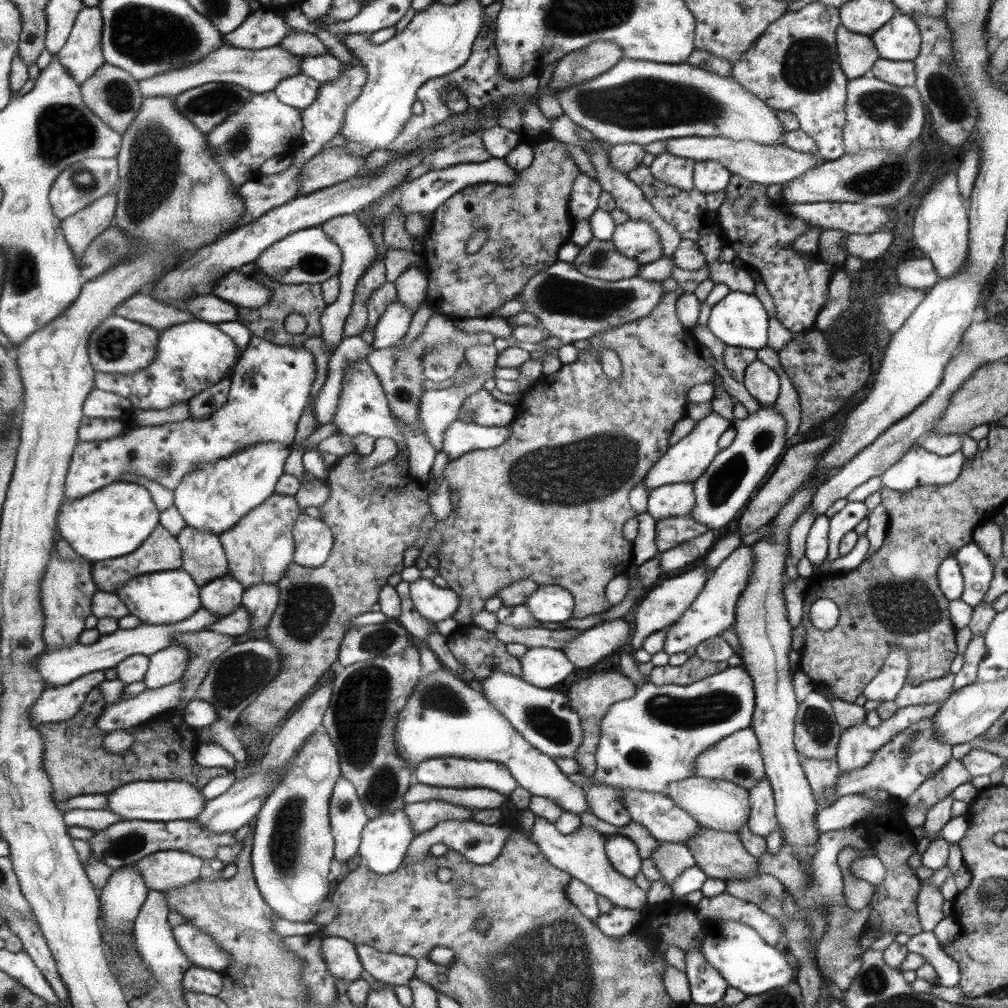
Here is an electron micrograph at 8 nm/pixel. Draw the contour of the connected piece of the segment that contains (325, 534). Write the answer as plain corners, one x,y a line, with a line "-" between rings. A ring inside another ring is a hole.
301,511
292,533
295,541
293,563
304,568
321,567
333,547
331,530
321,520
310,518

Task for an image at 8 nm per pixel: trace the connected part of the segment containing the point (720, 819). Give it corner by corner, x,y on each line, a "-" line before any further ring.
697,775
679,780
679,783
667,785
663,792
678,807
688,812
700,826
715,831
735,833
748,823
750,800
748,790
726,780
709,779

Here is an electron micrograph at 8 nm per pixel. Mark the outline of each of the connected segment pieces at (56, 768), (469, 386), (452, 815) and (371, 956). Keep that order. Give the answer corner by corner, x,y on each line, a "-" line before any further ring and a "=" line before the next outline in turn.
95,688
87,697
81,712
77,716
71,717
62,722
39,723
37,728
44,736
46,744
45,751
45,768
48,770
49,778
53,782
54,797
61,804
76,796
86,795
89,793
111,794
117,789
130,784
145,781
165,781
181,780
187,784
193,784
197,790
205,787
217,773
224,773
215,767
197,766
195,754
197,754
197,730
185,720
185,709
189,701
183,701
176,709
161,715
153,716
147,722
128,728
128,731
134,736
133,744
122,753
112,753
106,749
105,739
107,731
98,727
99,719
103,716
108,703
105,702
103,694
99,688
=
492,372
474,376
460,386
443,389
425,389
419,401
419,418
429,444
435,452
442,450
442,440
445,430
455,419
461,409
462,402
479,390
487,378
493,378
=
433,799
427,802
414,802
405,808
406,815
414,828
414,836
424,833
446,820
472,820
474,811
447,801
=
354,945
357,958
362,964
365,976
384,985
408,985
414,977
416,962
410,956
379,952
369,945

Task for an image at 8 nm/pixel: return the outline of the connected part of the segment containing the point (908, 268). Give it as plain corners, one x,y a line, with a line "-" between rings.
927,257
903,259
897,267
898,284
911,289
930,289
940,278

